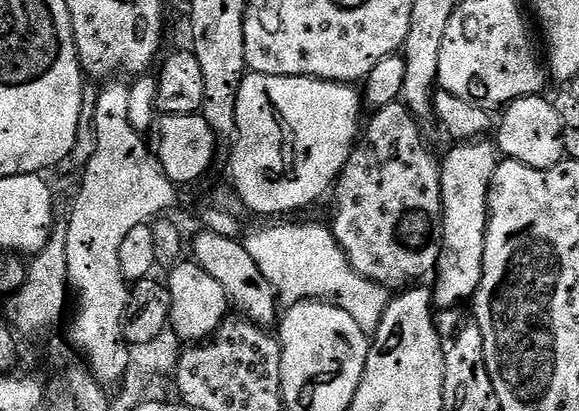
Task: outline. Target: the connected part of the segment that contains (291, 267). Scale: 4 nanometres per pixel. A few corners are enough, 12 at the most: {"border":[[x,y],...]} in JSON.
{"border":[[327,224],[243,243],[285,306],[327,301],[378,331],[389,290],[354,271]]}

